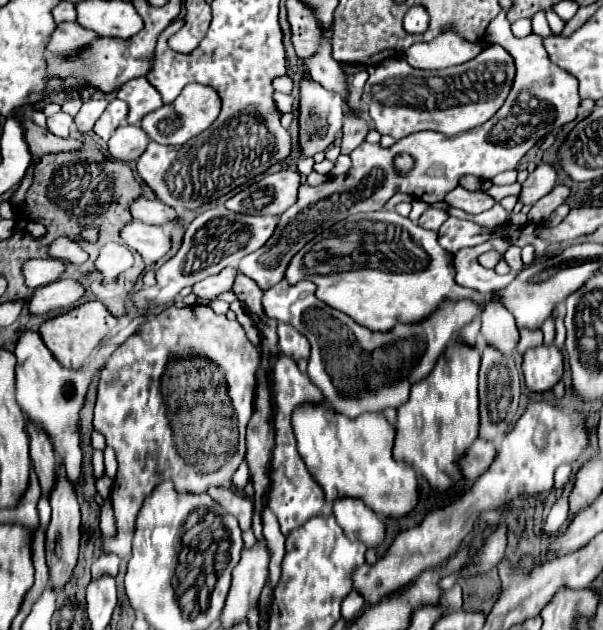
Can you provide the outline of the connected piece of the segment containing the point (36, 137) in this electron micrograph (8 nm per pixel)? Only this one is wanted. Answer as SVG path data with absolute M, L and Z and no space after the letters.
M22 117L22 129L26 129L26 145L32 155L32 163L38 163L44 153L56 153L56 151L72 151L80 147L80 141L76 139L62 139L46 131L44 127L38 127L28 117Z

